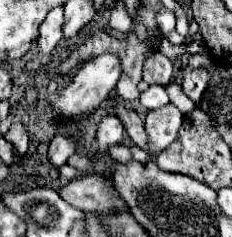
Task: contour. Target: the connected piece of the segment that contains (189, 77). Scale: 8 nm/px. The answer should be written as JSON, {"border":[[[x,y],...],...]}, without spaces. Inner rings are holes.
{"border":[[[184,66],[182,68],[182,90],[184,94],[188,94],[188,98],[192,98],[194,102],[200,102],[206,86],[208,86],[208,78],[210,78],[210,72],[206,68],[190,68],[190,66]]]}

